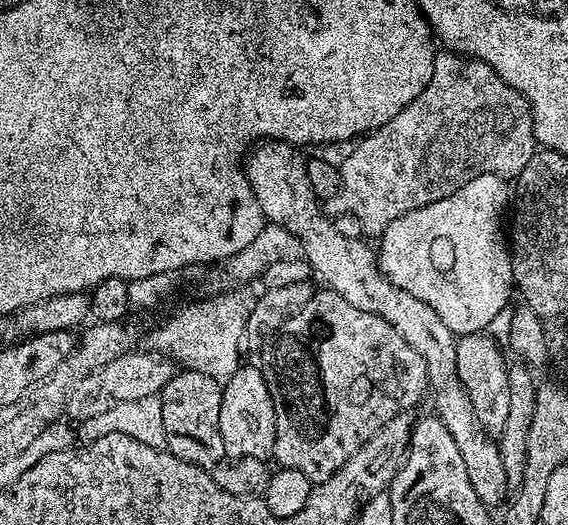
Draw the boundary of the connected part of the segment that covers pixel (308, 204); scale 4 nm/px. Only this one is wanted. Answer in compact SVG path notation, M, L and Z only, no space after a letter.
M267 139L259 142L245 156L244 170L250 182L253 202L260 205L263 216L269 222L279 223L302 242L302 254L306 262L309 263L311 272L315 276L319 275L326 282L323 284L329 290L340 293L340 297L344 297L344 301L356 305L356 309L364 309L368 313L378 315L384 321L388 321L408 341L408 345L412 345L412 349L416 349L416 353L420 353L420 357L424 357L428 368L429 386L436 394L442 395L438 399L437 416L448 429L448 433L452 433L452 441L456 441L456 449L460 449L460 457L464 457L464 465L468 469L468 479L472 481L476 495L480 497L482 503L486 504L487 508L494 509L494 506L508 493L504 461L498 451L498 443L480 433L476 426L472 401L468 397L466 386L460 381L456 369L456 336L454 332L448 329L448 325L444 325L444 321L440 321L440 317L431 307L424 305L424 301L412 297L410 293L404 293L399 287L393 287L382 276L382 272L378 270L376 251L373 246L369 247L366 241L345 239L340 237L340 233L336 233L333 222L329 218L326 220L322 216L321 209L318 208L321 207L320 201L312 193L312 185L308 185L306 159L303 156L298 156L298 150L299 148L295 144L288 143L285 139Z

